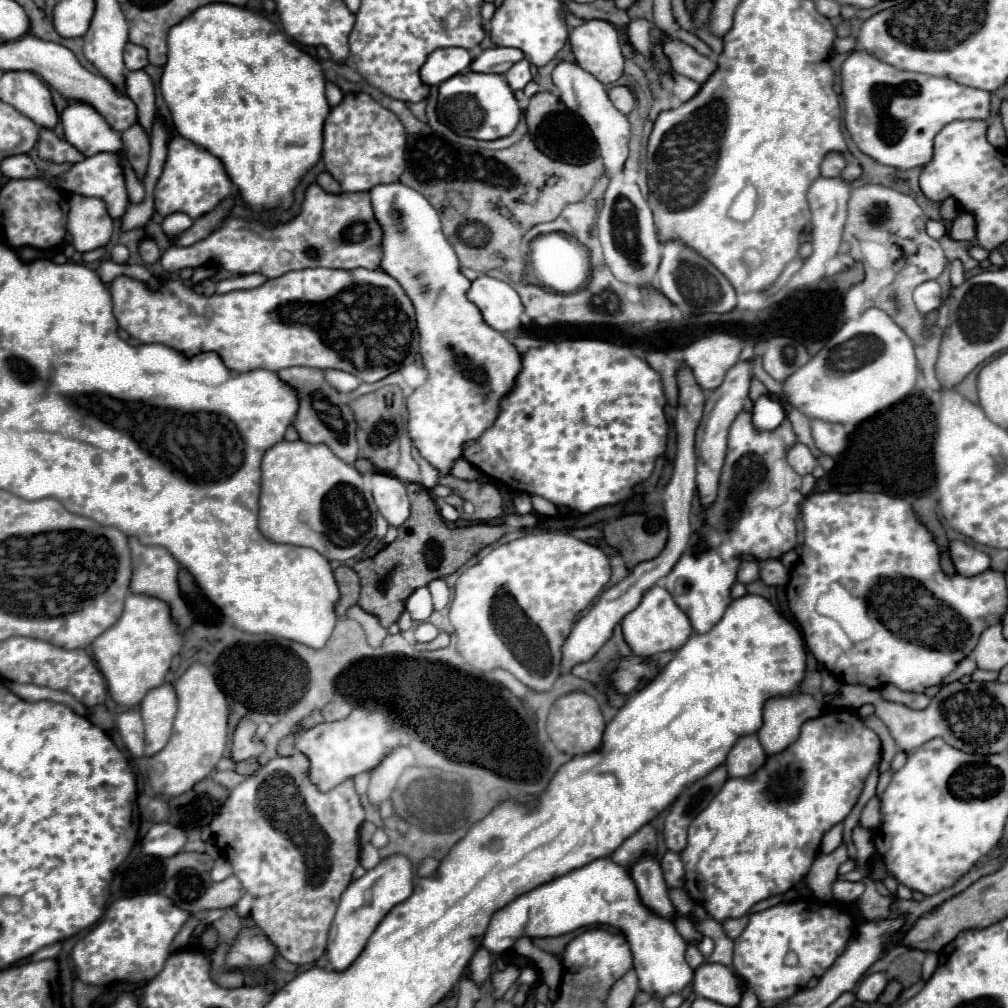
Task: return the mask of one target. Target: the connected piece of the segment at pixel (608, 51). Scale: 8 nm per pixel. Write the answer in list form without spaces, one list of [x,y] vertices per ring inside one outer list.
[[[600,19],[582,23],[570,33],[576,63],[592,73],[600,83],[616,83],[624,73],[624,55],[618,31]]]

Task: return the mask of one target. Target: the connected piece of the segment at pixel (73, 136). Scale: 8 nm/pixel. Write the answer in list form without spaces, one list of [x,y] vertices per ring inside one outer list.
[[[68,103],[66,109],[60,113],[60,121],[66,141],[72,143],[86,157],[100,151],[124,151],[120,133],[112,131],[112,127],[104,123],[104,117],[98,111],[92,111],[92,107],[84,107],[84,103]]]

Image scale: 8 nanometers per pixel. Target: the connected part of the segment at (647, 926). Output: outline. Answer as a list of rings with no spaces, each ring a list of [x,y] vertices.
[[[610,857],[596,859],[552,883],[544,883],[496,911],[482,939],[482,947],[492,953],[506,953],[520,937],[560,937],[588,925],[616,927],[628,939],[640,989],[654,999],[680,993],[692,981],[694,971],[684,959],[688,943],[680,937],[672,921],[660,917],[640,901],[630,873],[618,863],[612,863]]]

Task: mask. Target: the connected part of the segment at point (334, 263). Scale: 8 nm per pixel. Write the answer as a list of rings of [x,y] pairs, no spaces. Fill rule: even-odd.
[[[318,183],[308,185],[300,213],[278,225],[264,225],[262,221],[228,217],[222,227],[210,233],[206,239],[190,245],[176,247],[172,245],[162,255],[162,267],[170,273],[184,267],[216,265],[230,273],[262,273],[268,279],[280,277],[294,269],[306,267],[332,267],[332,269],[372,269],[382,271],[380,259],[380,223],[374,217],[370,195],[368,193],[340,193],[332,195],[324,191]]]

